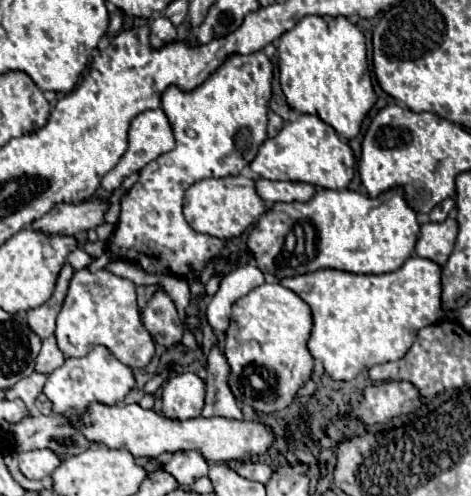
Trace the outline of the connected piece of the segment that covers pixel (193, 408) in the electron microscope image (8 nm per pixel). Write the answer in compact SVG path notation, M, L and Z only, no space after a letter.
M188 372L188 374L172 376L164 384L162 416L174 420L198 418L202 414L204 394L206 394L204 382L196 374Z

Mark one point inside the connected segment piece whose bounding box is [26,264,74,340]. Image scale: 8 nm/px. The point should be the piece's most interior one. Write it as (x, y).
(42, 320)

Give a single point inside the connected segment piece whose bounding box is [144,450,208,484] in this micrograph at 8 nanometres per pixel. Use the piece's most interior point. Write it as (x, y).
(186, 467)

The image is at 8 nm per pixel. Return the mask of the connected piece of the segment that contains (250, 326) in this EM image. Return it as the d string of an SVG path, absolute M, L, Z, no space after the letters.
M264 282L234 302L224 356L230 364L228 386L240 404L256 410L260 416L280 412L292 404L312 374L314 358L306 348L310 328L310 306L278 282Z

